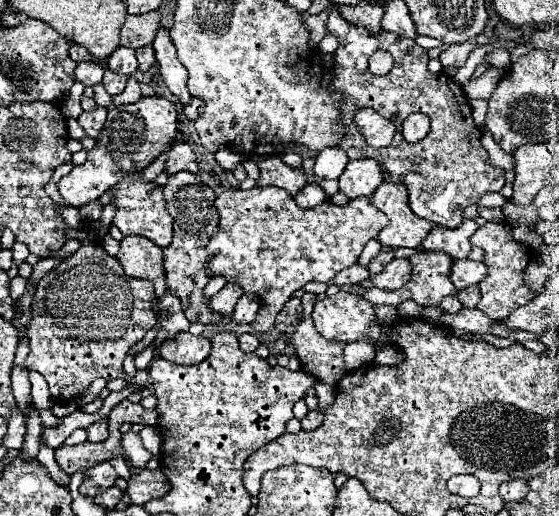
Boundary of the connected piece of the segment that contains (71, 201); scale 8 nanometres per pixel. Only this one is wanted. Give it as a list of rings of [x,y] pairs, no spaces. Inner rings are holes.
[[[147,96],[133,104],[111,108],[101,138],[97,138],[95,148],[89,150],[87,154],[87,162],[83,166],[75,166],[67,176],[63,176],[57,184],[57,190],[69,206],[79,210],[87,202],[95,202],[101,194],[105,194],[105,190],[113,188],[125,172],[147,168],[161,152],[169,150],[175,136],[177,136],[175,104],[161,96]]]

